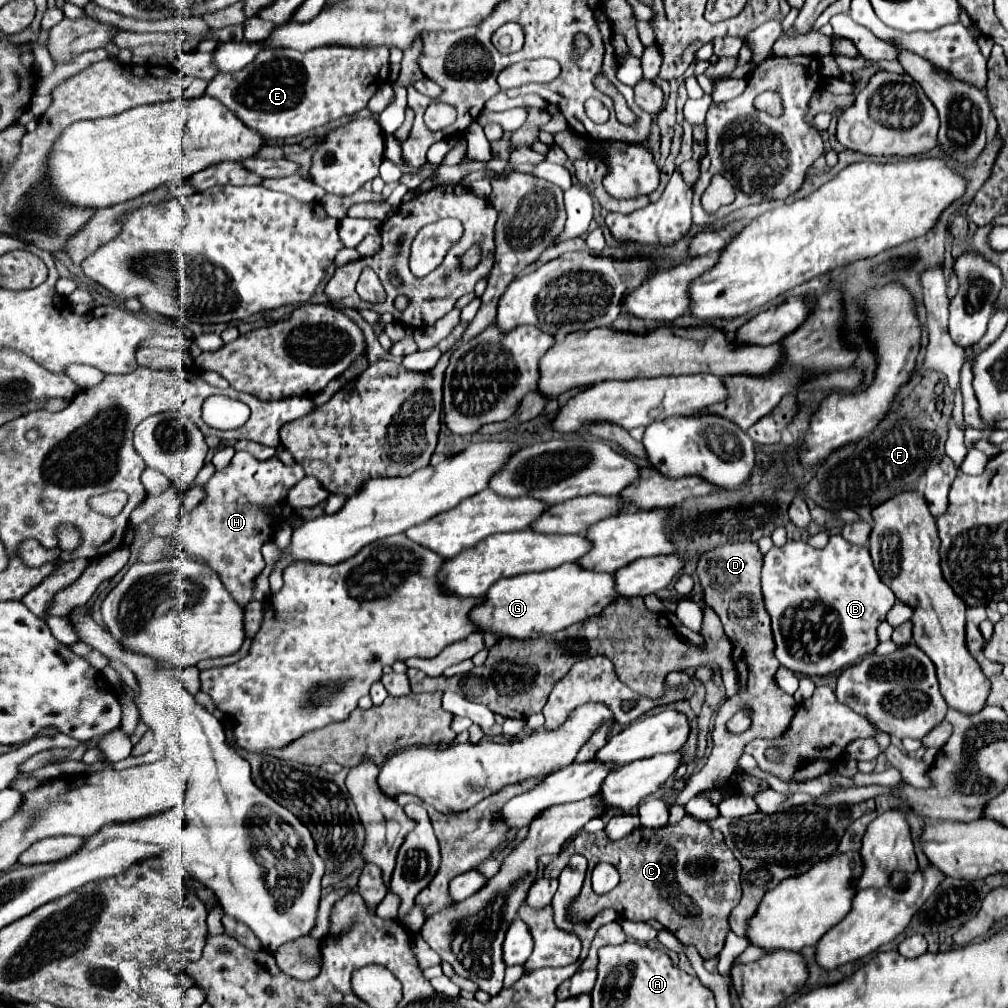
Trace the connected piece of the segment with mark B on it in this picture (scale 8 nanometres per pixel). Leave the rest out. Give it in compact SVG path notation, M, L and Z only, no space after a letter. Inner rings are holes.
M839 533L831 535L827 547L823 549L813 549L803 541L789 541L785 547L773 547L765 555L761 587L765 595L765 607L773 619L773 635L777 645L775 657L781 661L781 665L807 677L837 673L871 653L877 647L877 627L885 621L887 611L895 603L895 595L875 573L869 549L845 541ZM799 639L803 639L805 643L811 639L811 645L797 645Z

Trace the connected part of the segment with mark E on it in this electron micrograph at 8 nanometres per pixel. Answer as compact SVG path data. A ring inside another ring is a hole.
M325 45L325 47L315 47L315 49L311 49L311 51L305 51L305 53L301 53L301 51L297 51L297 49L281 49L281 47L263 47L257 55L255 55L255 59L249 63L249 65L245 65L241 71L235 71L235 73L219 73L213 81L209 81L209 85L207 85L207 95L211 95L211 97L215 97L215 99L219 99L219 101L223 101L223 105L227 105L245 125L249 125L251 129L257 129L259 133L263 133L265 137L273 137L273 139L285 139L285 137L295 137L295 135L299 135L299 133L305 133L305 131L311 131L311 129L315 129L315 127L321 127L321 125L325 125L325 123L329 123L329 121L335 121L335 119L341 119L341 117L345 117L345 115L355 115L357 111L361 111L361 109L365 109L367 107L367 101L375 95L375 91L383 85L383 65L385 65L385 81L387 81L387 77L389 77L389 49L387 47L375 47L375 49L359 49L359 47L343 47L343 45Z

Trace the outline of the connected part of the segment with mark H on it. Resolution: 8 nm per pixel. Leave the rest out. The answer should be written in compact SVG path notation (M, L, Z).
M235 453L231 465L223 471L215 471L207 481L207 499L179 523L175 537L181 541L187 555L205 559L205 563L221 575L227 591L243 607L253 599L255 577L265 569L261 545L271 541L281 525L275 517L265 515L263 509L283 503L291 485L303 477L303 465L299 463L283 465L277 457L257 461L249 453Z

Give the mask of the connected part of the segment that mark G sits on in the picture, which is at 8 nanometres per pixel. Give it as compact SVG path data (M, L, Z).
M565 563L557 569L541 573L525 573L519 577L509 577L497 581L485 595L485 603L471 611L471 619L483 631L495 631L501 637L541 637L547 633L557 633L573 623L585 621L599 615L609 603L617 601L613 573L597 573L583 569L577 563Z

